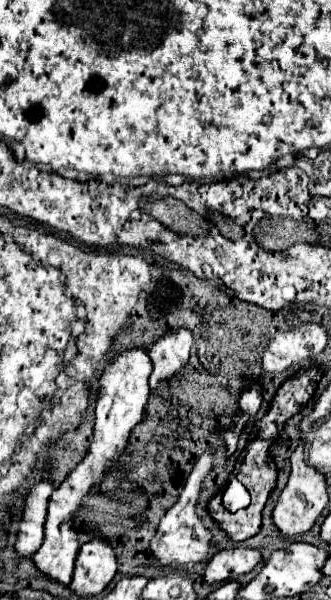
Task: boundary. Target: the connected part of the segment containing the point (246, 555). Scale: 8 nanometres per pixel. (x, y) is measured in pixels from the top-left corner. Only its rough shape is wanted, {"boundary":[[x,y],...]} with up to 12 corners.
{"boundary":[[252,548],[222,550],[204,570],[206,584],[248,574],[262,562]]}

